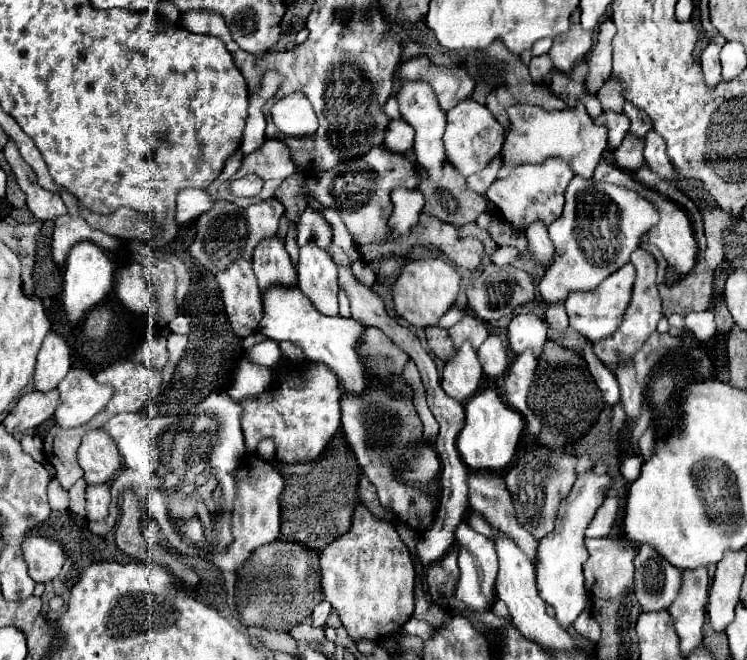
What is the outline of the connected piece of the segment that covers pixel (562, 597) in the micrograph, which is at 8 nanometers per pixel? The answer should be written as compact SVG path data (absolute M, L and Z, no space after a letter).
M588 468L586 472L582 472L576 478L570 494L560 502L554 530L546 534L546 538L542 538L538 546L538 562L536 562L538 592L546 600L546 604L556 610L556 620L564 628L568 628L580 616L580 612L586 608L586 602L588 602L584 576L582 576L582 564L588 560L588 550L584 546L584 532L592 522L596 510L606 500L606 490L610 482L612 482L612 476L608 472L598 474L594 472L594 468Z

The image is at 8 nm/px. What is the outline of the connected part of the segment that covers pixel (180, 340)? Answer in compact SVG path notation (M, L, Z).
M170 334L168 336L168 350L170 350L170 360L176 360L176 356L180 358L180 354L184 352L184 346L186 346L186 336L182 334Z

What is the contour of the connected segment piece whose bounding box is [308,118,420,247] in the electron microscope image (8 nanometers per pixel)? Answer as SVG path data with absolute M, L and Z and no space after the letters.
M402 118L392 120L386 128L386 142L384 146L388 148L374 148L370 150L364 158L342 162L330 172L322 172L316 182L312 178L308 180L310 192L328 208L334 208L346 228L352 234L352 240L356 247L360 244L370 244L370 242L382 242L388 238L390 228L388 228L388 218L392 214L392 202L390 202L390 192L392 188L404 184L408 188L418 186L418 168L414 162L410 162L404 152L408 152L414 144L414 128L404 122Z

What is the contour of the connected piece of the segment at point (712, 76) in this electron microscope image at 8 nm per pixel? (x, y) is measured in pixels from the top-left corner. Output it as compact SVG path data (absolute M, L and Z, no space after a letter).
M710 42L710 44L704 48L702 56L700 56L702 70L704 70L704 76L706 76L706 84L708 84L710 88L716 86L716 84L722 80L722 76L720 76L720 60L718 60L718 52L720 52L720 46L714 44L714 42Z

